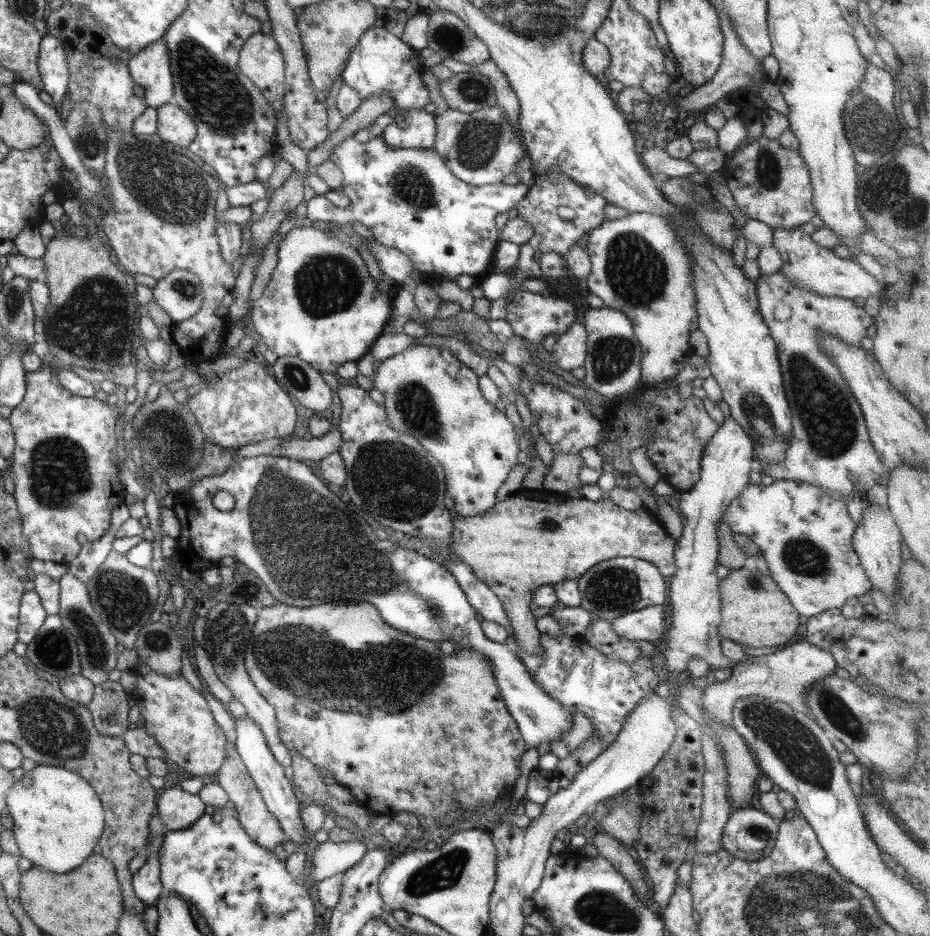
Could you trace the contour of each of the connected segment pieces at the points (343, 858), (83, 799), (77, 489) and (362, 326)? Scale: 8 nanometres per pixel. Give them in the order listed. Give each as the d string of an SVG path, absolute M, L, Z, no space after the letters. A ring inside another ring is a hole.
M359 841L329 842L318 844L311 856L310 878L319 882L352 868L365 854L369 844Z
M36 765L24 771L7 794L7 808L21 856L57 874L77 868L103 832L104 812L96 792L78 774L61 767Z
M42 364L36 371L26 372L24 381L25 391L23 399L17 406L11 409L11 413L6 418L14 433L14 459L10 466L12 477L15 479L14 494L12 496L20 514L19 518L22 522L23 534L29 541L31 560L49 560L49 562L65 565L77 556L84 543L93 542L103 536L103 533L110 528L111 511L123 503L125 492L123 492L122 484L118 480L118 474L120 473L119 463L115 464L111 462L111 450L115 448L115 422L117 422L118 413L117 409L111 409L106 401L99 401L94 397L77 397L65 391L57 380L54 368L47 364Z
M301 223L293 228L284 229L284 236L278 244L277 262L272 270L269 282L264 288L261 297L251 302L251 319L253 328L263 340L266 350L271 350L273 354L280 356L296 356L299 360L303 360L311 368L314 368L320 373L332 372L335 373L337 366L343 362L356 362L364 354L370 352L370 346L373 341L381 334L386 332L386 322L390 317L390 302L392 301L391 293L385 295L379 293L375 287L376 282L369 276L367 269L364 266L363 260L360 258L355 249L351 249L349 245L343 245L337 237L331 237L323 228L308 226L308 223Z

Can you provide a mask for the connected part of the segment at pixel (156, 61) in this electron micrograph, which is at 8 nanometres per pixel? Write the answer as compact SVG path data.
M163 39L147 44L139 52L130 55L128 71L134 84L142 86L144 90L144 104L146 107L157 109L163 104L169 103L173 94L172 74L169 62L169 53L166 42Z

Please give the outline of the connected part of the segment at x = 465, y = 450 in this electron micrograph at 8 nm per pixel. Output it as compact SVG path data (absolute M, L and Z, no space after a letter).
M409 345L403 352L377 363L373 388L383 394L383 406L391 428L413 437L440 465L444 472L446 494L453 500L451 512L475 516L496 503L497 488L515 466L518 443L514 426L503 412L489 404L479 391L478 377L443 346Z

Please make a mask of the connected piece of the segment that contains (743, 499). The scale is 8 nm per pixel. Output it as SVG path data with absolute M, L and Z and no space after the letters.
M774 480L769 485L762 485L761 483L747 484L743 487L741 494L737 498L734 498L727 506L725 514L722 516L721 522L725 522L729 525L729 528L734 533L744 534L748 536L759 549L760 554L762 554L765 562L767 564L768 575L771 576L772 580L775 580L775 584L779 586L779 590L789 598L791 606L798 613L798 615L805 617L812 617L823 611L830 609L841 609L843 604L847 603L847 599L855 599L871 590L872 586L867 579L864 568L860 565L858 556L852 547L852 534L855 530L855 522L849 516L844 502L840 500L833 500L830 496L827 496L823 491L820 490L818 486L813 486L808 482L801 482L793 480Z

